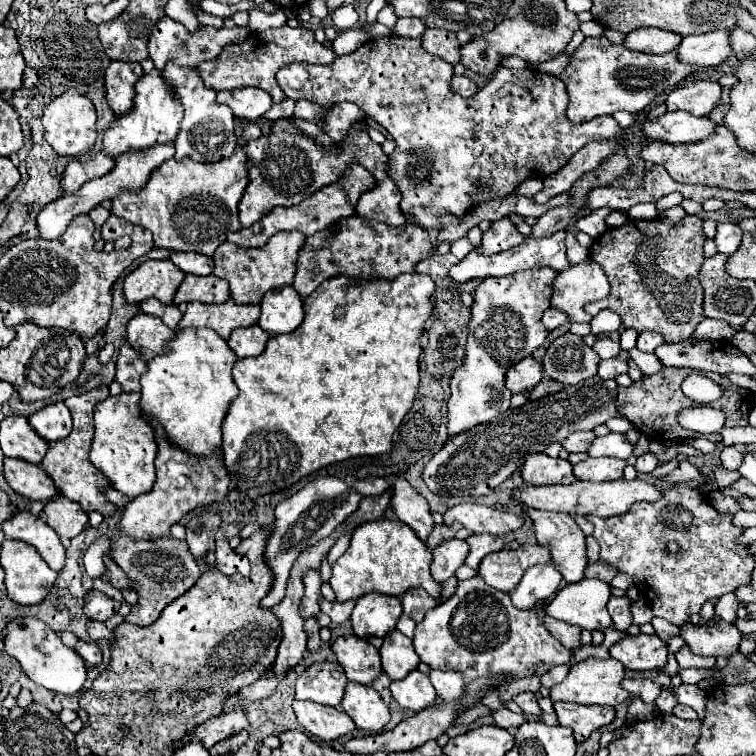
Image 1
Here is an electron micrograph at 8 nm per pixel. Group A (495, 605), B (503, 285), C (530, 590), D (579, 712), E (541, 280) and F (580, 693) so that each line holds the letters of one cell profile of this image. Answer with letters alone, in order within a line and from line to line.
A
B E
C
D
F

